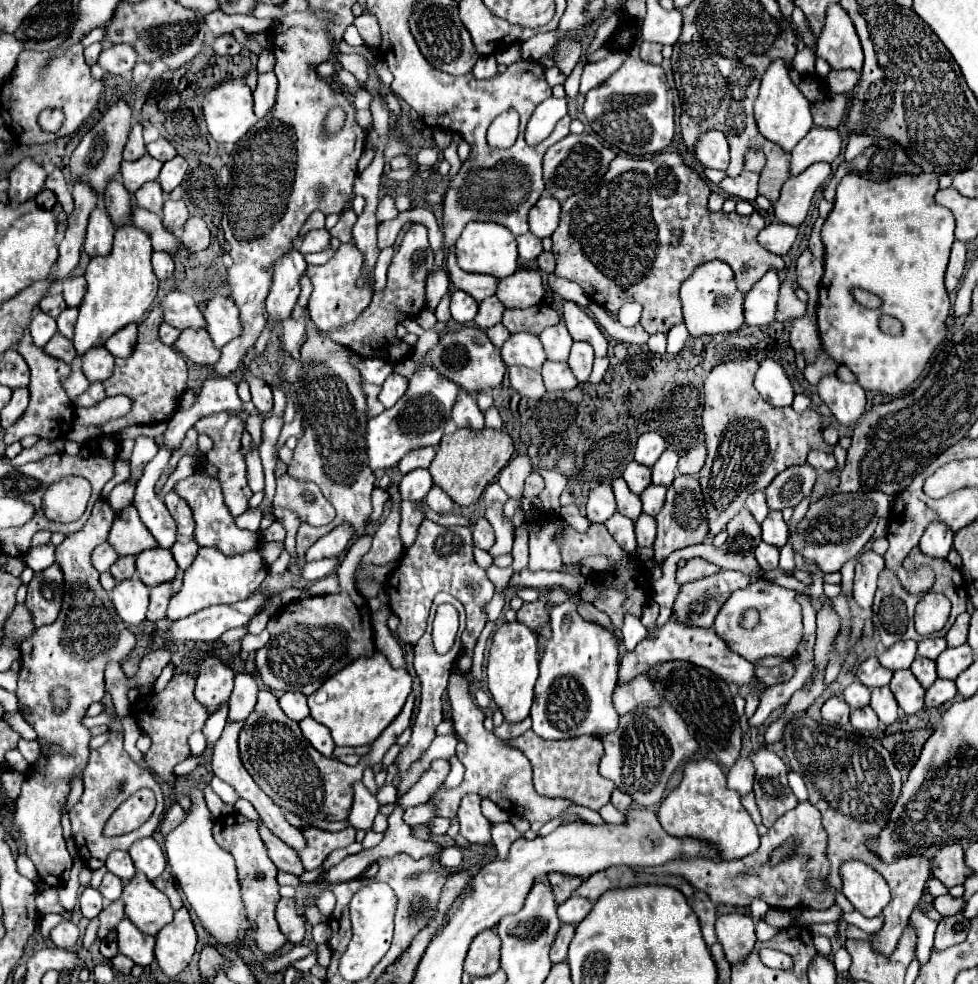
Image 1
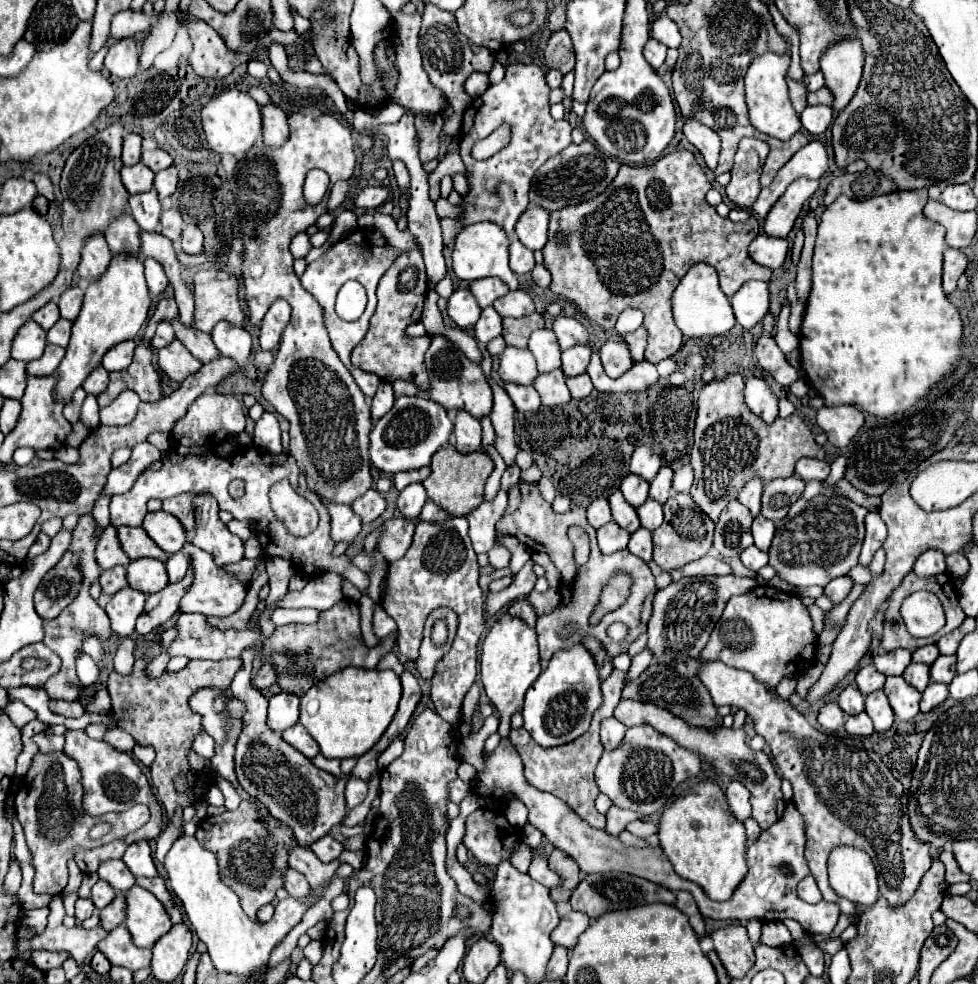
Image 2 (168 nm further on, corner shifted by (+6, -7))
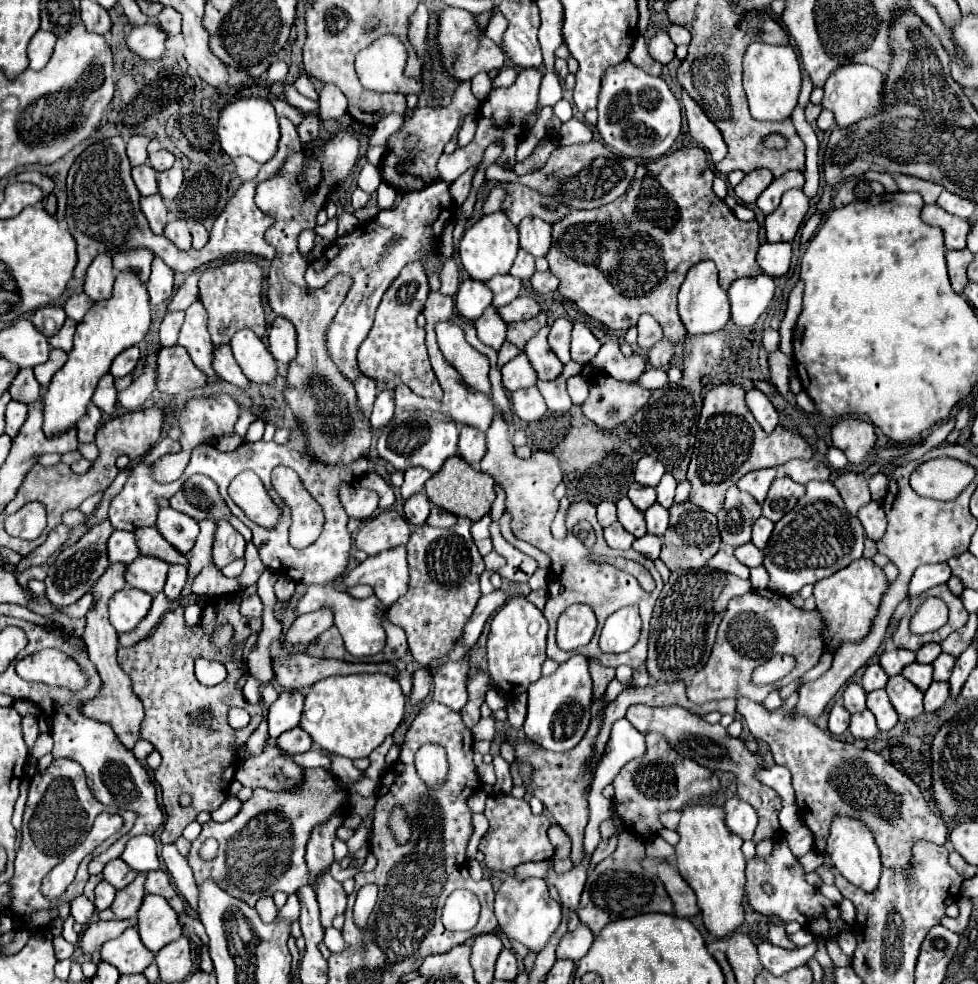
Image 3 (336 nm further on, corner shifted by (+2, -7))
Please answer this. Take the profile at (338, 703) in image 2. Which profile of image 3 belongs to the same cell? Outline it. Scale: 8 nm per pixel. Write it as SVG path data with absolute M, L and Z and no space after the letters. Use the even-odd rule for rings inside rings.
M349 674L317 682L305 696L300 726L325 752L345 758L367 758L403 720L405 696L397 680L387 674Z

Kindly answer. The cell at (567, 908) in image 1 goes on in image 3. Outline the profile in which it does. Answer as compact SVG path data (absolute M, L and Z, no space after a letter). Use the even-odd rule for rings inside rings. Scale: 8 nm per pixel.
M579 924L573 932L567 932L561 938L561 942L557 946L557 958L565 958L565 960L577 962L589 952L591 944L593 944L591 930L587 926L583 926L583 924Z

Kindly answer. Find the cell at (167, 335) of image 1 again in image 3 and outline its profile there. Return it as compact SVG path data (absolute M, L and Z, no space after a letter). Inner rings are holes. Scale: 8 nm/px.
M167 312L167 316L161 322L161 330L159 330L159 340L161 346L175 346L177 344L177 336L179 336L179 328L185 320L185 312Z

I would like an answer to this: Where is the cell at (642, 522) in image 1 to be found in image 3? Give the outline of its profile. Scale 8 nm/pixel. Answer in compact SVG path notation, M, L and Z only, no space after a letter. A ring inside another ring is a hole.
M645 534L643 538L637 538L633 542L633 548L651 560L657 560L659 552L661 552L661 538L653 536L653 534Z

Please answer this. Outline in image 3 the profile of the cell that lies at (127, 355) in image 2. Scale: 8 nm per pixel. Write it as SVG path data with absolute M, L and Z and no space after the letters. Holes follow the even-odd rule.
M131 346L125 352L121 352L121 356L117 356L113 360L111 374L115 378L123 378L123 376L127 376L127 374L131 374L135 370L137 362L139 362L139 348L137 346Z

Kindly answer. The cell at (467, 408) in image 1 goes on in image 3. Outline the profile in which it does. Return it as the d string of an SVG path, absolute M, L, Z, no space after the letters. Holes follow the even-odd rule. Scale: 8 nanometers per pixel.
M463 426L459 434L459 456L469 464L479 464L485 456L485 432L477 432L471 426Z

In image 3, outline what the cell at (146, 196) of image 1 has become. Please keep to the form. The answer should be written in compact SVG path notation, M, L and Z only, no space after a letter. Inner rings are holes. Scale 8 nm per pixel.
M159 194L141 198L141 210L149 220L149 226L155 234L163 234L167 224L167 206L163 204L163 198Z

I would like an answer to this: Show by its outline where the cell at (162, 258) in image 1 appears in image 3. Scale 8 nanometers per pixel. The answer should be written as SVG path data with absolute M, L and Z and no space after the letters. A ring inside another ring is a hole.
M155 258L151 266L151 276L147 280L147 292L151 306L157 306L173 296L173 270L163 264L163 260Z

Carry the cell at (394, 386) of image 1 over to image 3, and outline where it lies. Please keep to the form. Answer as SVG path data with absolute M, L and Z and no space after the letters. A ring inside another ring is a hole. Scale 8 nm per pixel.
M385 390L377 394L377 400L373 404L373 412L369 416L369 424L373 430L385 426L391 418L393 418L393 408L395 408L395 400L393 400L393 392Z

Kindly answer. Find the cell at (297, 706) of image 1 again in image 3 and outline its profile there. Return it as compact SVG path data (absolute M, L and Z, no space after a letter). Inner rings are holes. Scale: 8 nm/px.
M281 692L279 698L269 706L267 722L269 736L279 738L285 730L291 730L299 724L303 712L303 694L301 692Z

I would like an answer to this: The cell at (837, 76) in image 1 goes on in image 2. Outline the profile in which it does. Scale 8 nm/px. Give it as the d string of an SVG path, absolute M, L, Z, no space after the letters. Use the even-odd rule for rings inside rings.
M819 88L815 92L809 92L807 94L807 102L809 104L825 104L825 106L833 106L833 96L831 96L831 90L829 88Z

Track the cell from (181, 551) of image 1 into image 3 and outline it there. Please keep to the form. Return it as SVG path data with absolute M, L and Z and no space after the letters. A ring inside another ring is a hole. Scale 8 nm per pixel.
M179 564L171 566L167 582L165 582L165 588L163 588L165 596L169 600L177 600L179 594L181 594L181 590L183 590L183 586L185 586L185 582L187 582L187 568L179 566Z

